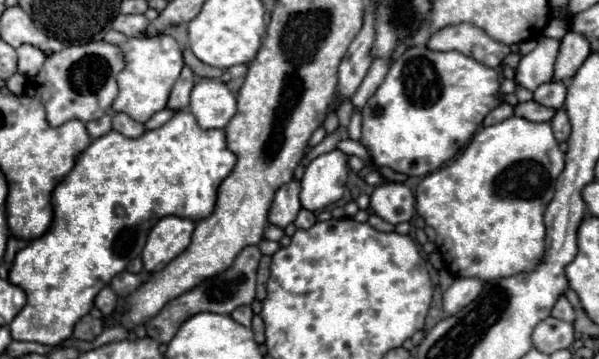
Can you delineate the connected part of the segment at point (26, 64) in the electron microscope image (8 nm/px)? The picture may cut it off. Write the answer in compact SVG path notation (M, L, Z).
M22 44L16 52L18 52L18 72L26 78L34 78L46 62L46 54L30 44Z

